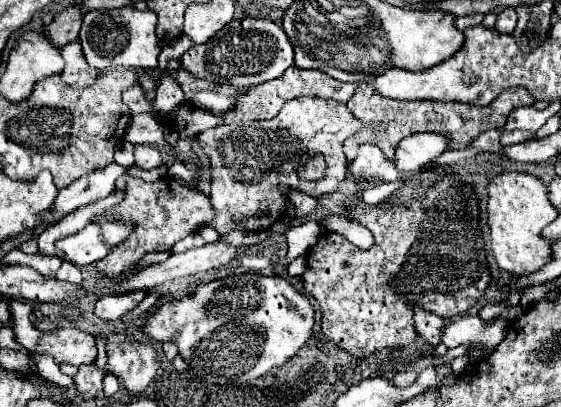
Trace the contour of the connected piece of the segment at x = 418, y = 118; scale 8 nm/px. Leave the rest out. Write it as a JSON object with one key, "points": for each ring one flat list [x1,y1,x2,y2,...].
{"points":[[368,82,358,84,354,96,348,100,348,110,364,124,384,124,384,132,374,136,374,144,388,156,388,160,394,160,394,146,410,134,416,132,440,132,450,138,454,146,468,146,474,138,478,138,482,132,492,130,492,128,502,128,506,124,506,118,510,110,516,106,532,106,536,100,530,96,530,92,522,86,518,88,508,88,504,90,492,104,480,108,480,106,470,106,470,104,460,104,460,102,430,102,430,100,420,100,420,102,400,102,400,100,388,100,380,96]]}

